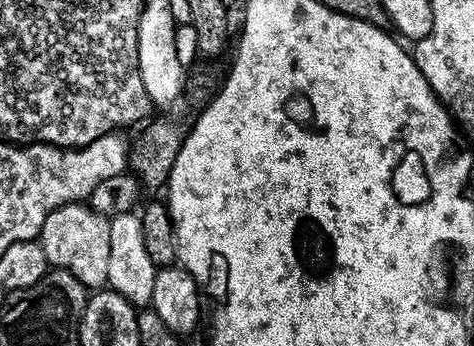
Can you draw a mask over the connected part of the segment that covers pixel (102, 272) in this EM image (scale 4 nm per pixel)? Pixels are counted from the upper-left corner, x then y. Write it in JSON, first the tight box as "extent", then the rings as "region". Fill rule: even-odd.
{"extent":[40,202,112,288],"region":[[[69,202],[53,210],[44,220],[40,235],[47,263],[53,269],[67,270],[88,288],[102,288],[108,283],[108,248],[112,244],[110,219],[100,216],[89,205]]]}

